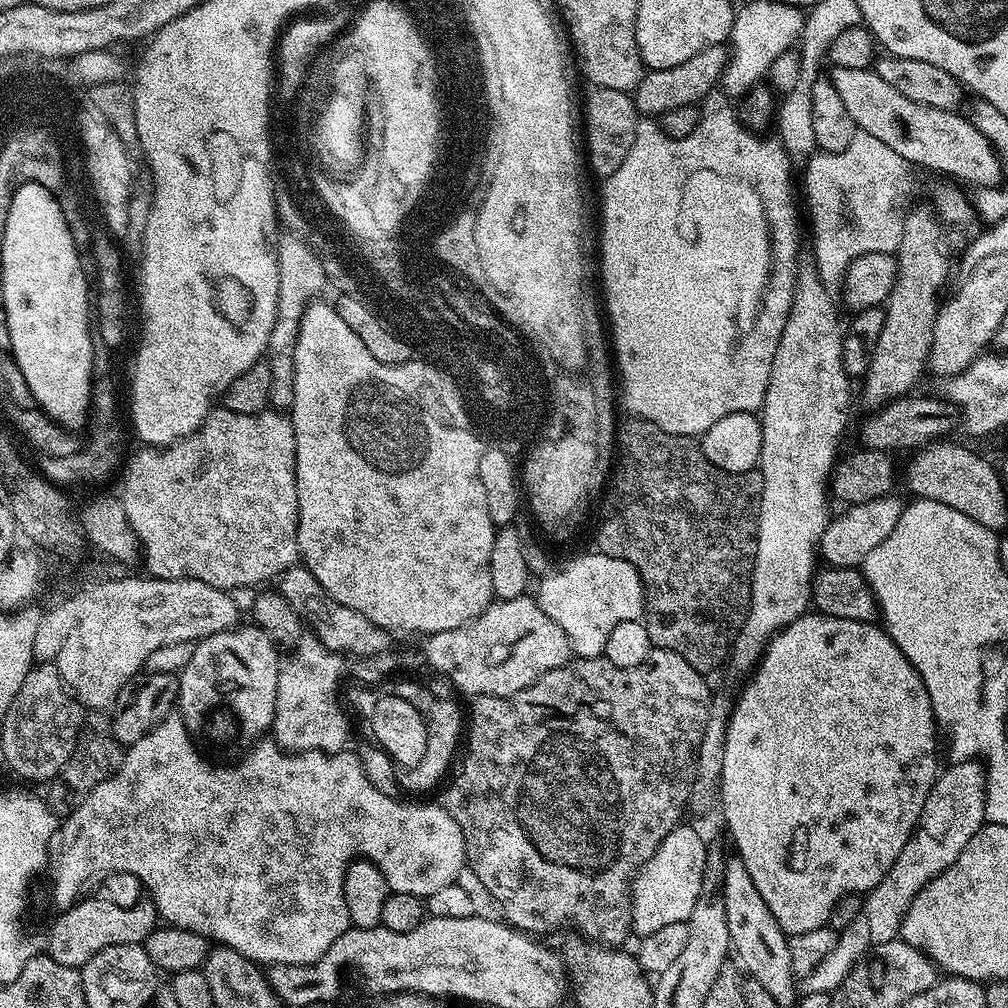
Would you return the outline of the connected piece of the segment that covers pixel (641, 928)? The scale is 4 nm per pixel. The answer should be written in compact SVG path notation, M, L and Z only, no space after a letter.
M687 822L681 823L654 850L654 854L636 873L632 881L632 932L643 938L662 930L662 926L671 926L673 922L687 922L691 911L703 890L703 871L710 851L704 845L700 832L691 828Z

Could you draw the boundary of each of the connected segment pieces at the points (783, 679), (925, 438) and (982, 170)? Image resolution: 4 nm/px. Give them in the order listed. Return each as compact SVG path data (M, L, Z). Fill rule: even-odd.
M812 610L805 615L799 616L794 622L790 622L790 626L786 626L781 632L776 633L764 650L764 657L756 665L751 675L747 677L747 680L748 685L741 690L740 697L735 697L732 706L732 717L728 720L726 742L722 750L722 774L720 775L720 787L718 789L718 805L720 804L721 810L724 811L724 824L728 827L729 834L732 835L732 844L736 847L735 855L746 866L746 871L750 873L754 886L758 886L758 894L762 894L762 902L766 902L766 906L770 906L770 914L774 914L774 922L778 922L778 926L788 936L801 936L810 930L818 930L825 927L829 923L835 903L844 895L871 892L872 888L878 886L878 882L884 877L886 871L886 859L884 860L884 856L895 858L898 854L902 854L902 846L906 846L906 842L912 837L912 830L922 814L922 806L926 806L926 798L936 784L938 775L938 767L936 768L936 731L938 731L936 715L932 709L930 694L926 694L926 686L922 682L918 670L914 670L914 666L908 661L906 654L902 654L902 650L898 650L896 643L889 638L888 633L884 631L879 623L850 621L847 618L825 616L817 610Z
M905 394L898 400L891 400L884 407L875 409L860 424L860 440L865 449L874 452L907 453L909 450L923 448L925 444L933 443L947 437L952 427L957 427L958 420L951 404L943 399L934 400L930 396Z
M831 67L828 79L845 103L846 112L857 129L873 134L885 146L890 146L894 154L902 154L907 164L917 169L929 168L932 172L941 172L944 175L941 177L951 178L961 185L974 184L977 189L995 188L1001 183L1001 163L997 152L967 115L906 98L889 82L884 82L872 68Z

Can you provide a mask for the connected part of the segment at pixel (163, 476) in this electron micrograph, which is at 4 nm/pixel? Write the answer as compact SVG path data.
M223 406L213 407L208 417L201 422L197 432L183 436L174 444L157 450L144 446L132 460L128 473L124 476L124 496L122 503L126 510L128 524L136 535L142 549L143 571L157 580L197 580L225 590L248 588L251 584L260 584L263 580L275 581L288 568L297 567L300 560L298 550L298 490L296 489L296 447L291 419L283 411L265 410L258 414L234 414Z

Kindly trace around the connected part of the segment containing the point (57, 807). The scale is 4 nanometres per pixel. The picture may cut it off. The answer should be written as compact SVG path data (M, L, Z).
M104 710L89 711L80 726L74 754L70 754L59 777L51 781L49 788L52 789L46 795L48 809L58 818L67 818L74 810L78 810L86 794L90 794L90 790L94 790L98 782L106 782L106 778L110 778L118 770L118 766L122 766L125 751L125 745L118 742L112 729L111 715Z

